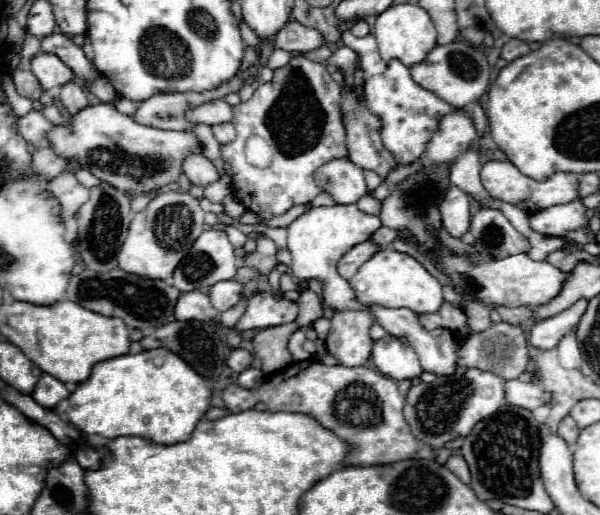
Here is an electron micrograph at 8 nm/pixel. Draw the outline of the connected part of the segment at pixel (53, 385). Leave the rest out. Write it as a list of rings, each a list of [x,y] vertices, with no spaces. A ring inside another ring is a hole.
[[[44,373],[40,377],[40,381],[32,393],[34,401],[40,403],[42,407],[48,407],[48,409],[58,407],[58,403],[62,403],[68,395],[70,395],[70,391],[66,389],[66,385],[48,373]]]

